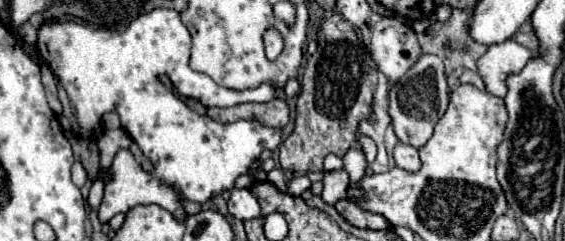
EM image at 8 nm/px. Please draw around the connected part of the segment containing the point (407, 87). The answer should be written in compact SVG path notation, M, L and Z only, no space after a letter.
M425 54L389 90L387 112L391 116L395 136L405 144L421 148L433 136L435 124L445 114L447 104L449 104L449 88L447 88L443 62L437 56Z

